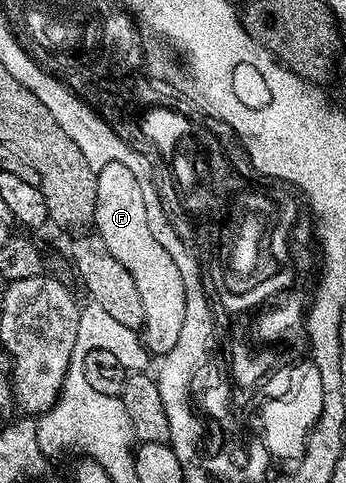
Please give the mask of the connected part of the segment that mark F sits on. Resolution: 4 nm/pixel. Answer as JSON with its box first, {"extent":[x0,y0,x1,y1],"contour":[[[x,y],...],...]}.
{"extent":[93,161,185,356],"contour":[[[108,161],[104,168],[97,172],[96,212],[94,213],[93,227],[95,233],[101,236],[108,252],[127,268],[136,282],[137,292],[144,305],[145,326],[142,330],[142,341],[153,355],[161,356],[168,352],[176,344],[180,336],[181,325],[184,324],[185,295],[184,280],[173,263],[168,252],[164,251],[163,245],[156,242],[152,236],[152,230],[148,225],[148,214],[145,211],[144,190],[140,187],[139,175],[126,164],[119,161]]]}

